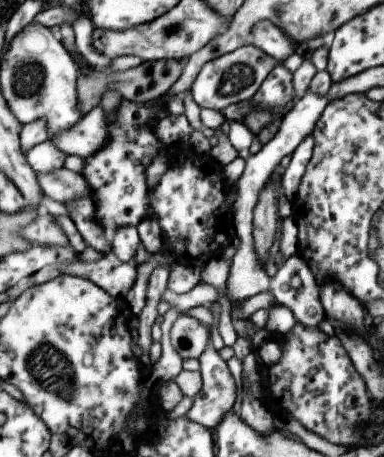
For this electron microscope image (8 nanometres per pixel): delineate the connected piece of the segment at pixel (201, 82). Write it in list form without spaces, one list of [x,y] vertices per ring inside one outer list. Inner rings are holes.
[[[248,44],[238,47],[232,52],[224,53],[218,56],[218,58],[209,60],[206,64],[202,64],[198,74],[196,74],[196,78],[191,82],[189,91],[192,95],[192,100],[201,109],[221,111],[226,106],[253,99],[258,87],[273,68],[284,66],[286,70],[294,72],[302,64],[302,61],[303,58],[299,49],[295,49],[286,60],[278,62],[278,60],[264,54],[262,50],[258,50],[258,48]]]

